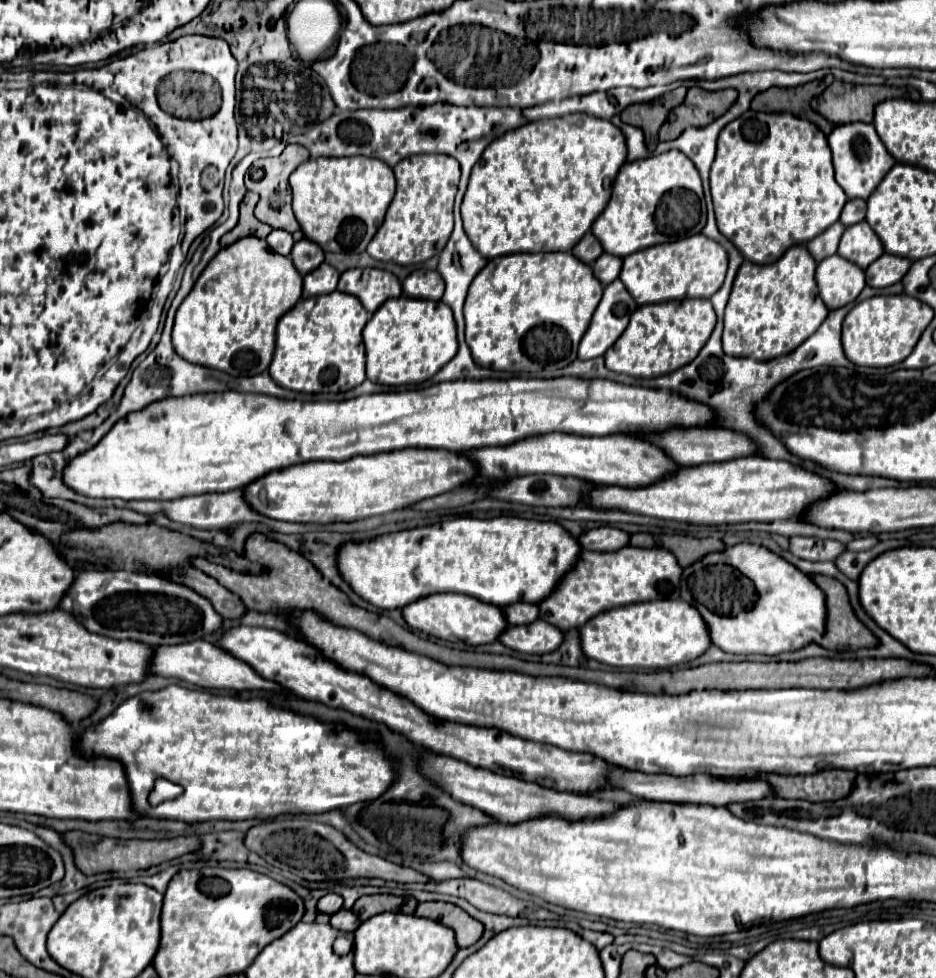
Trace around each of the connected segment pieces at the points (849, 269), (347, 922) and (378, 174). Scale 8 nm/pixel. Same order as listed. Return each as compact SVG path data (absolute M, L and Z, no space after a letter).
M832 255L818 263L816 283L828 309L840 309L852 303L866 285L864 271L840 255Z
M340 909L334 915L330 915L330 925L338 931L354 931L360 925L360 919L352 911Z
M340 157L340 159L308 159L304 165L300 165L290 175L290 187L292 187L292 209L296 215L296 221L300 223L300 229L304 231L306 239L316 241L324 251L340 253L340 251L352 251L356 247L366 249L366 245L372 241L374 233L384 221L386 209L394 197L394 173L392 169L376 159L376 157Z

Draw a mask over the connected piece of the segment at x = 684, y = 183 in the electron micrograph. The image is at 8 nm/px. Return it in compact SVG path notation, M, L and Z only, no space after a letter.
M666 151L656 157L648 157L648 159L622 165L614 181L612 199L606 205L604 213L594 221L592 233L600 239L606 253L612 253L616 257L628 257L630 253L636 253L640 249L646 249L658 243L678 241L678 239L696 235L704 229L704 225L706 225L706 203L704 203L702 181L700 181L696 167L684 153Z

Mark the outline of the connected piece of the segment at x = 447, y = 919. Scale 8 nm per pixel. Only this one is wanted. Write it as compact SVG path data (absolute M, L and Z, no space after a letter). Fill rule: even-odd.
M418 903L414 915L440 921L442 925L450 927L456 935L458 949L474 945L480 939L480 933L484 931L476 919L472 919L466 911L462 911L452 903Z

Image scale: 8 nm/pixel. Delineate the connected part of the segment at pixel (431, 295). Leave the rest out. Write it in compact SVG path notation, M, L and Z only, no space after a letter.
M416 269L412 271L404 283L402 291L406 297L414 299L430 299L430 301L440 301L444 293L444 281L438 271L432 269Z

